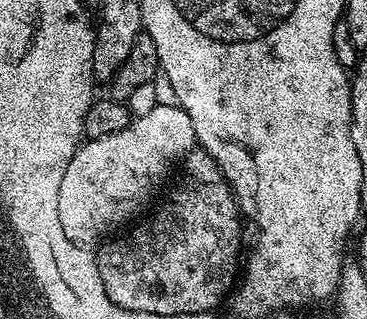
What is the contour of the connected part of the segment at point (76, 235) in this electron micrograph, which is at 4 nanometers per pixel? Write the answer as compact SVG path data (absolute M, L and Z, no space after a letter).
M159 103L151 112L131 118L124 129L99 139L87 138L68 161L64 181L60 181L58 212L64 233L76 244L97 244L114 233L109 231L137 220L141 211L151 206L150 198L161 189L170 170L177 163L179 166L195 145L192 117L176 103Z

